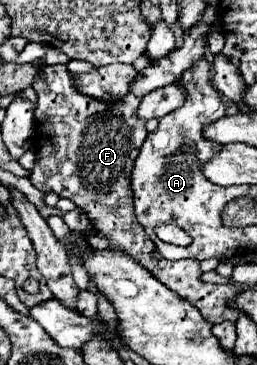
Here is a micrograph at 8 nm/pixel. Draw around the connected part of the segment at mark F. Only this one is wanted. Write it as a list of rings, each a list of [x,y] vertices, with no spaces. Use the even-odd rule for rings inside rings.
[[[205,21],[197,23],[195,29],[191,27],[189,33],[185,33],[185,43],[181,49],[175,49],[173,51],[173,61],[169,57],[163,57],[159,59],[157,63],[149,65],[145,71],[141,71],[141,75],[137,77],[137,81],[133,83],[133,89],[129,95],[125,95],[123,101],[115,101],[115,103],[103,103],[103,101],[97,101],[97,99],[91,99],[87,95],[81,95],[79,91],[75,91],[75,85],[73,85],[73,75],[67,71],[65,65],[53,65],[53,67],[43,67],[39,71],[39,75],[35,77],[35,83],[31,85],[37,93],[37,107],[35,107],[35,141],[33,141],[33,147],[35,147],[35,155],[37,155],[37,161],[35,161],[35,167],[29,175],[29,181],[41,191],[41,193],[57,193],[59,197],[67,197],[71,199],[79,209],[83,209],[95,231],[103,237],[107,237],[111,241],[111,247],[113,249],[119,249],[127,255],[131,255],[135,261],[139,261],[151,275],[155,275],[155,279],[159,279],[165,287],[169,287],[171,291],[175,291],[179,297],[187,299],[193,307],[199,309],[199,313],[211,323],[211,325],[217,325],[217,323],[223,323],[223,321],[237,321],[239,319],[239,311],[237,309],[229,309],[227,307],[227,301],[229,299],[235,299],[237,295],[237,289],[223,289],[215,283],[203,283],[199,279],[201,275],[201,269],[199,269],[199,261],[195,259],[181,259],[181,261],[167,261],[163,259],[153,241],[147,237],[147,233],[143,231],[143,227],[139,227],[139,221],[135,219],[135,211],[133,211],[133,191],[131,191],[131,169],[133,169],[133,163],[139,155],[139,149],[147,137],[147,131],[145,131],[145,123],[143,119],[137,117],[137,107],[141,103],[141,99],[155,91],[157,87],[165,87],[165,85],[171,85],[175,83],[183,71],[187,67],[191,67],[195,61],[199,61],[203,57],[203,49],[207,45],[207,35],[211,33],[211,25],[207,25]]]

